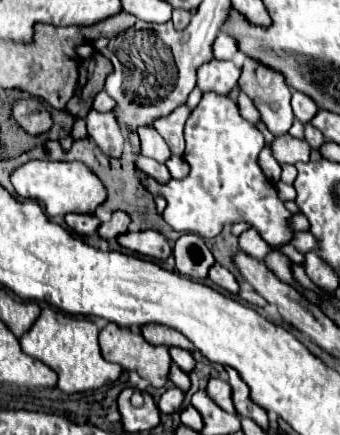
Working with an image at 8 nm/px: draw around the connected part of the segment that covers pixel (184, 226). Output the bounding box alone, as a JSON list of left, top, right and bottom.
[136,92,318,304]

